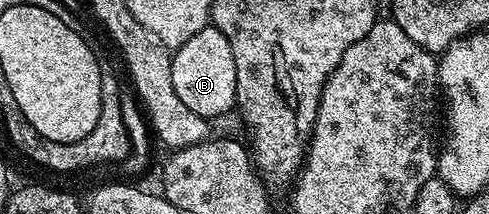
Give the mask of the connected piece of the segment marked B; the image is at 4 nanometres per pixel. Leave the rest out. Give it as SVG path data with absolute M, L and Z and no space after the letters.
M214 26L201 29L189 42L185 42L181 47L174 49L171 58L171 81L173 90L193 114L201 114L208 118L223 116L227 111L235 108L235 91L237 90L237 66L233 62L233 46L229 46L229 38L221 34Z

